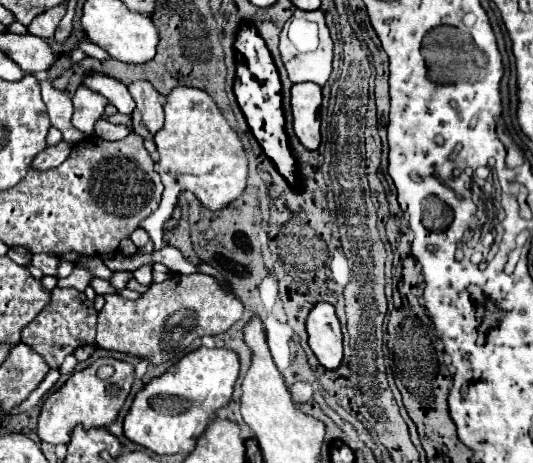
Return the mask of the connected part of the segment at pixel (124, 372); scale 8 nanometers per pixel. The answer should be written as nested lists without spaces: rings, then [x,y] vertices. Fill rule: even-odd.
[[[108,356],[94,360],[88,368],[72,374],[66,380],[66,384],[44,402],[42,412],[38,416],[38,436],[50,444],[66,444],[70,438],[70,432],[78,424],[82,424],[82,426],[110,426],[116,420],[118,410],[124,406],[124,402],[130,394],[132,382],[134,382],[134,366],[128,364],[126,360],[108,358]],[[102,364],[114,366],[112,378],[108,378],[108,380],[98,378],[96,370]]]

